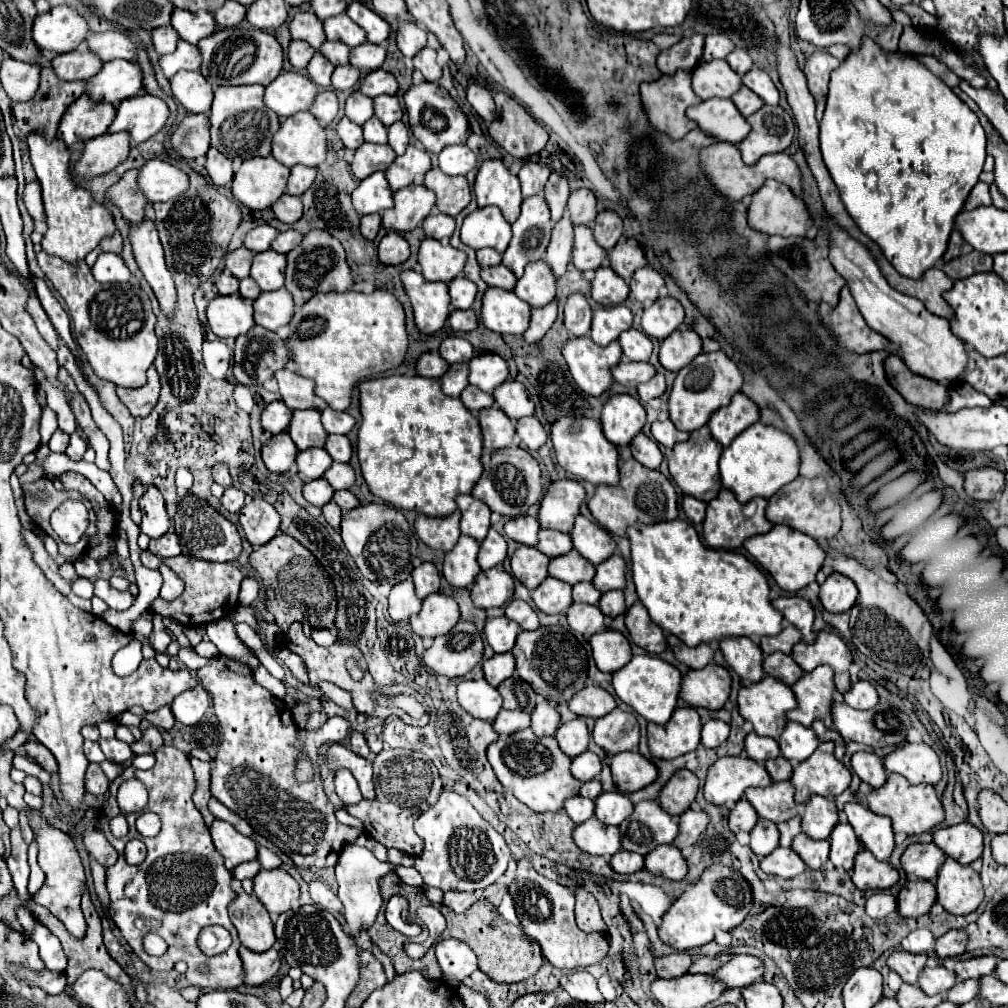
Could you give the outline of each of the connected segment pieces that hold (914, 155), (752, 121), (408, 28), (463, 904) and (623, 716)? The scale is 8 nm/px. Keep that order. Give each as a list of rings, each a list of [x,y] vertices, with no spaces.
[[[863,39],[863,47],[851,51],[845,61],[831,71],[831,81],[829,81],[829,95],[827,95],[827,107],[825,115],[821,119],[821,151],[823,151],[823,161],[841,193],[841,201],[845,203],[849,215],[853,221],[859,225],[859,229],[871,237],[887,257],[887,261],[905,277],[919,279],[929,267],[933,267],[945,253],[949,233],[953,229],[953,221],[957,213],[961,211],[969,191],[973,185],[979,181],[979,175],[983,171],[985,163],[985,131],[977,119],[977,115],[937,77],[933,75],[921,61],[915,59],[911,53],[901,53],[901,51],[883,51],[877,47],[877,43],[871,43],[869,39]]]
[[[763,105],[747,117],[751,133],[739,143],[741,157],[747,165],[755,165],[767,153],[785,151],[793,139],[793,119],[779,105]]]
[[[403,23],[397,29],[397,45],[405,57],[413,59],[427,45],[427,33],[417,23]]]
[[[447,891],[443,905],[447,905],[449,909],[453,909],[455,913],[463,913],[471,907],[471,903],[477,901],[475,893],[459,893],[459,891]]]
[[[615,709],[609,715],[595,721],[593,739],[611,755],[623,751],[637,751],[639,723],[633,713]]]

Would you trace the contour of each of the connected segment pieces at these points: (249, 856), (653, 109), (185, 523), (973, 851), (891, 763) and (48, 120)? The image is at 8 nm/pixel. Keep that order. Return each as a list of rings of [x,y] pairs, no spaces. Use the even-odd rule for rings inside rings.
[[[215,819],[209,831],[211,831],[213,843],[215,843],[217,851],[221,853],[225,867],[229,871],[233,867],[237,867],[239,863],[257,859],[257,843],[251,837],[241,835],[233,825]]]
[[[677,71],[673,77],[671,75],[669,77],[663,75],[661,79],[657,79],[653,83],[643,83],[641,85],[641,99],[643,99],[643,107],[647,111],[647,117],[649,117],[651,125],[657,131],[663,131],[663,133],[667,133],[673,139],[681,139],[693,127],[697,127],[697,123],[691,121],[691,119],[687,119],[687,115],[685,115],[685,109],[689,105],[701,103],[701,99],[691,89],[691,73]]]
[[[187,493],[177,503],[177,513],[173,517],[173,523],[175,523],[175,533],[179,535],[181,545],[193,557],[199,557],[205,561],[227,563],[227,561],[235,561],[241,553],[241,537],[239,537],[237,527],[229,519],[225,519],[217,509],[213,509],[205,499],[199,499]]]
[[[969,821],[937,829],[933,843],[963,865],[973,863],[983,853],[983,833]]]
[[[905,743],[885,757],[889,773],[903,775],[909,783],[937,785],[941,781],[941,765],[937,753],[925,743]]]
[[[45,67],[41,71],[41,83],[39,83],[39,91],[35,93],[35,99],[31,99],[31,103],[13,103],[13,115],[17,121],[17,127],[23,133],[31,133],[31,131],[43,131],[47,135],[47,139],[53,139],[57,135],[57,127],[61,121],[61,115],[65,113],[65,109],[79,99],[85,93],[85,85],[87,81],[63,81],[55,75],[55,71],[51,67]]]

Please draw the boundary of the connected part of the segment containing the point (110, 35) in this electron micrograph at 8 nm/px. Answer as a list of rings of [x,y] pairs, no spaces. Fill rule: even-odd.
[[[123,31],[93,33],[93,35],[87,37],[87,45],[103,61],[113,61],[113,59],[129,59],[129,61],[133,61],[135,55],[137,55],[135,43]]]

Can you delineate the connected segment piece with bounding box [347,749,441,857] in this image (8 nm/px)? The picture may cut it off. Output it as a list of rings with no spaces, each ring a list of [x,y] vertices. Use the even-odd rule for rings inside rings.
[[[383,749],[373,761],[373,769],[375,769],[377,797],[373,801],[363,799],[359,805],[349,805],[347,811],[351,815],[355,815],[357,819],[361,819],[365,825],[365,831],[375,841],[385,845],[387,849],[395,847],[395,849],[407,853],[409,857],[417,857],[423,851],[423,841],[415,833],[413,821],[419,817],[419,813],[423,813],[425,809],[431,807],[429,797],[433,793],[435,779],[439,779],[437,787],[441,787],[439,771],[433,765],[433,761],[413,757],[405,749]]]

